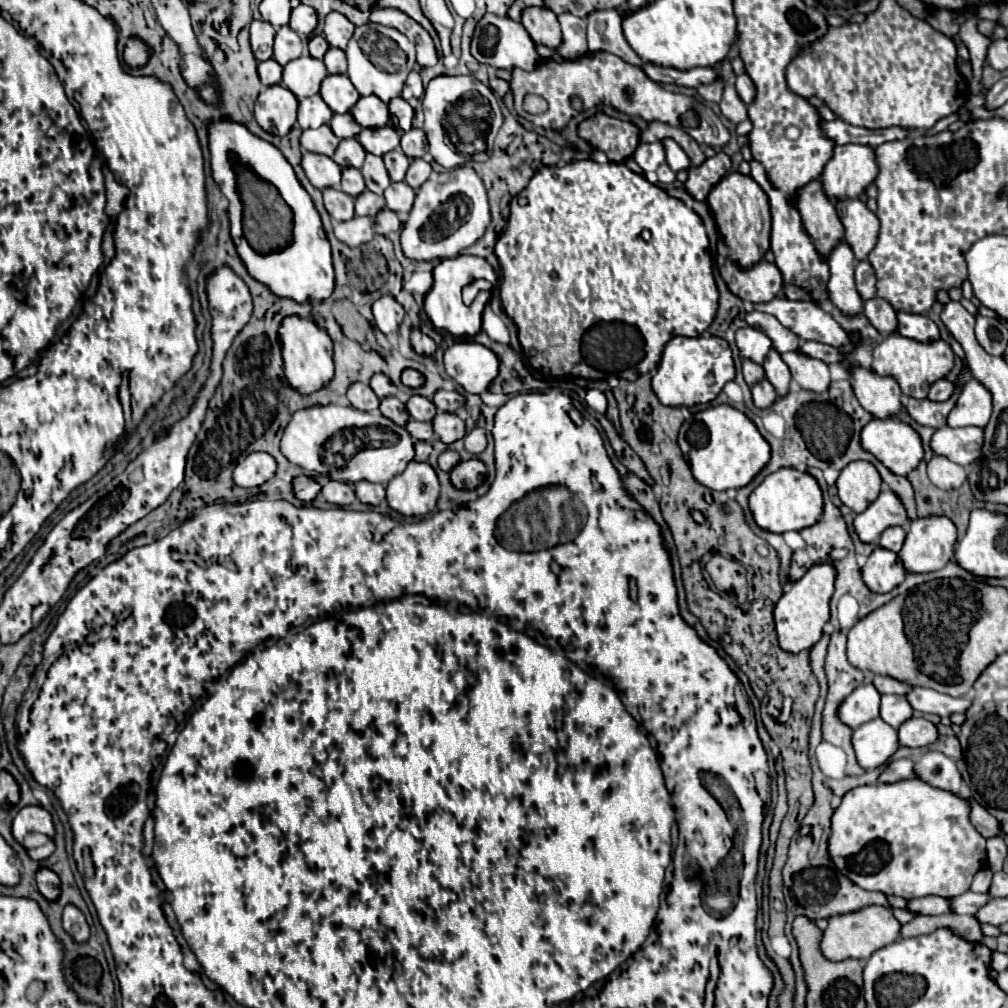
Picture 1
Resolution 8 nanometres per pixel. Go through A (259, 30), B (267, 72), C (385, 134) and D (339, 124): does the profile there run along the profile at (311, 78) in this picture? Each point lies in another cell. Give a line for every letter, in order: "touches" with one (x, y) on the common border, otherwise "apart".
A: apart
B: touches (282, 74)
C: apart
D: apart

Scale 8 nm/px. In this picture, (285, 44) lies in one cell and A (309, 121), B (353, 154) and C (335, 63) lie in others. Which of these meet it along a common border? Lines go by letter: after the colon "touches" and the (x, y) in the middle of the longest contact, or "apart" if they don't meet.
A: apart
B: apart
C: apart

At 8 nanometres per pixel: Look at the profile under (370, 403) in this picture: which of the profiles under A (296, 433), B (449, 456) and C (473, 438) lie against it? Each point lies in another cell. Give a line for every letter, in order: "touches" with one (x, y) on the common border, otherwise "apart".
A: touches (361, 409)
B: apart
C: apart

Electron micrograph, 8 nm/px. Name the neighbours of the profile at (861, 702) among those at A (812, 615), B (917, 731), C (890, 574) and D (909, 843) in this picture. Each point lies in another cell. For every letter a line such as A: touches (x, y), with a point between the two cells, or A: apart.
A: apart
B: apart
C: apart
D: apart

